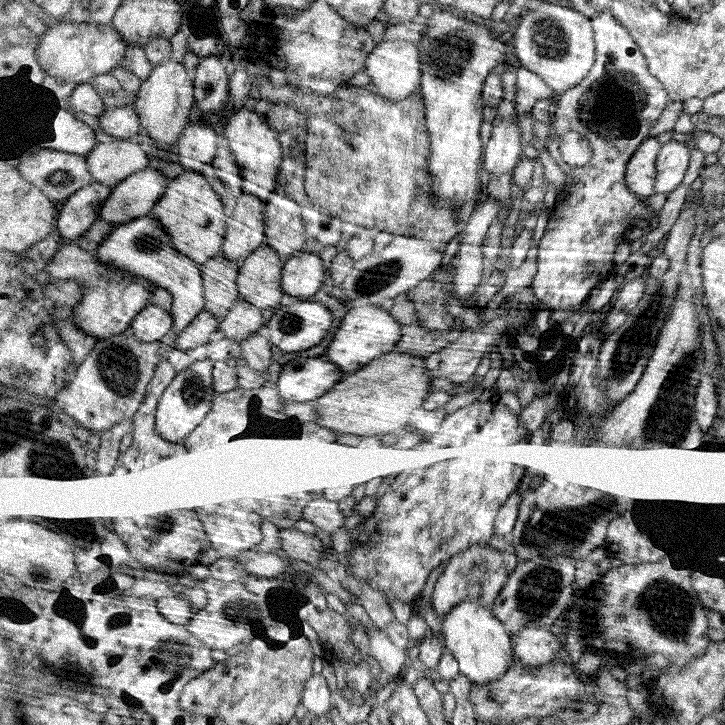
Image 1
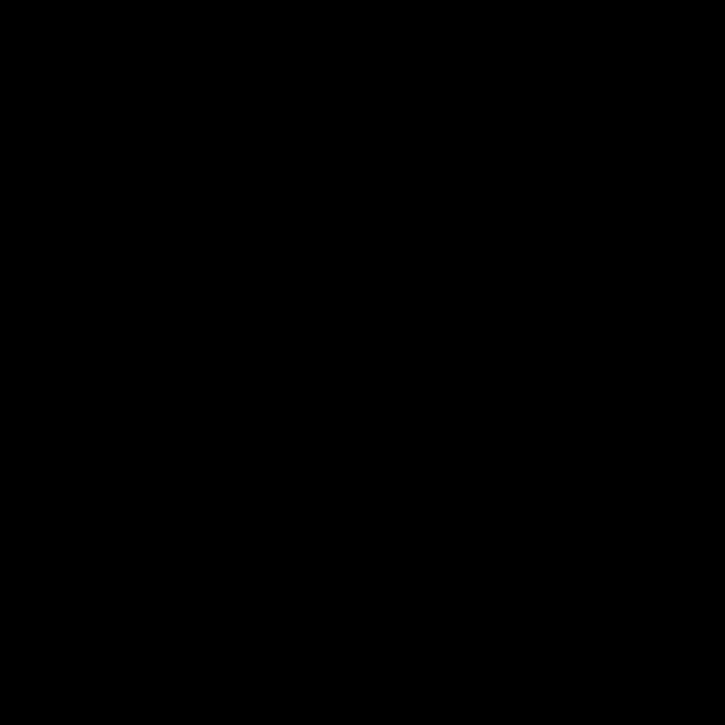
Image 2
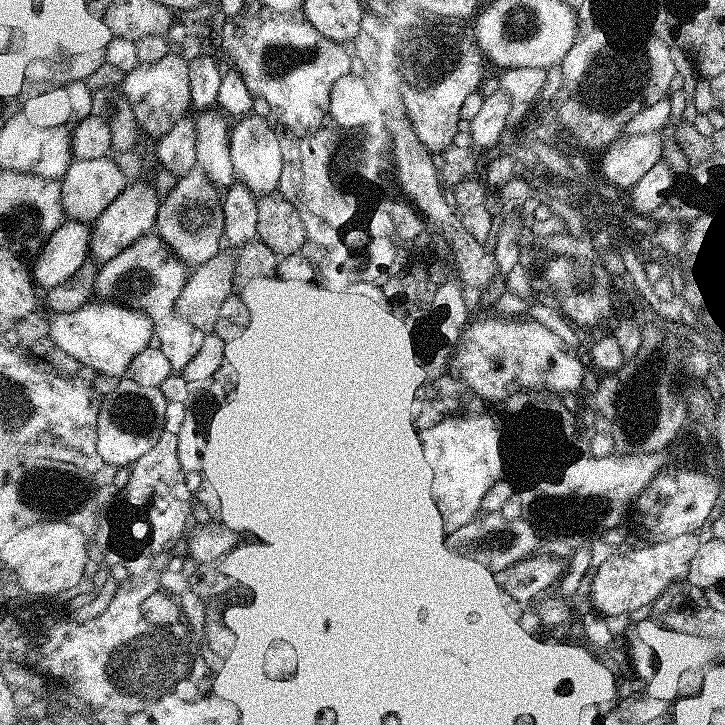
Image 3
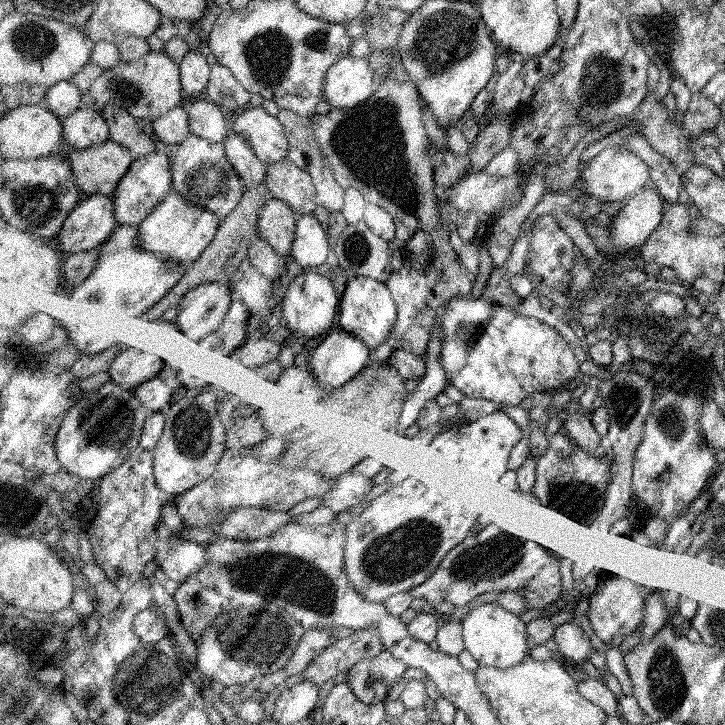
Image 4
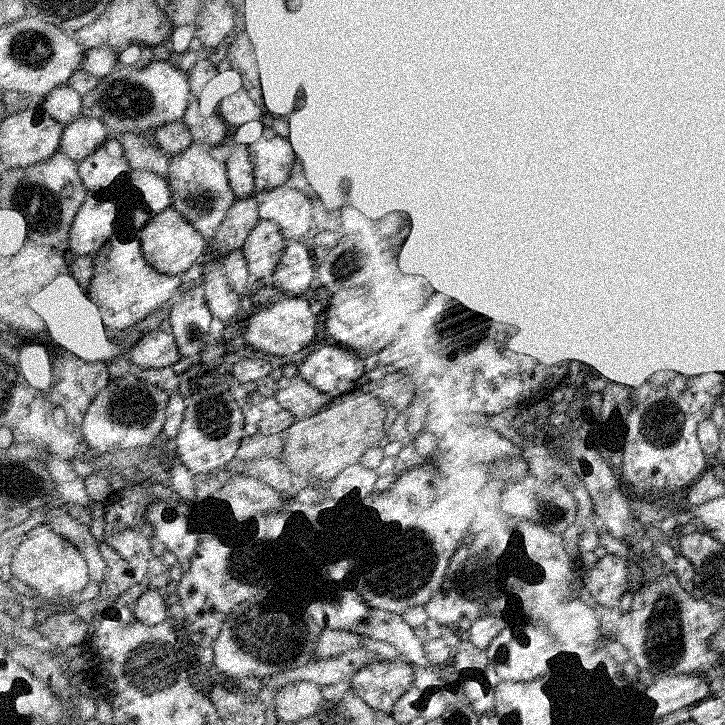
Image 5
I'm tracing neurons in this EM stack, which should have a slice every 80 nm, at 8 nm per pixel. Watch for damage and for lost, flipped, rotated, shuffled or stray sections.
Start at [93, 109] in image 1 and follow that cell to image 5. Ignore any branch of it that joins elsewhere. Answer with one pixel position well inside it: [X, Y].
[65, 105]

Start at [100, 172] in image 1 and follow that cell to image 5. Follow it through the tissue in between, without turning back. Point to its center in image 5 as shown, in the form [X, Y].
[106, 173]

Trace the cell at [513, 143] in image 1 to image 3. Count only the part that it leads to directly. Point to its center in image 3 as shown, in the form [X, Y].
[489, 124]

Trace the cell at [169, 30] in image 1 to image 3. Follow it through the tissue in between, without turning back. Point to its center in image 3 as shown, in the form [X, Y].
[133, 15]

